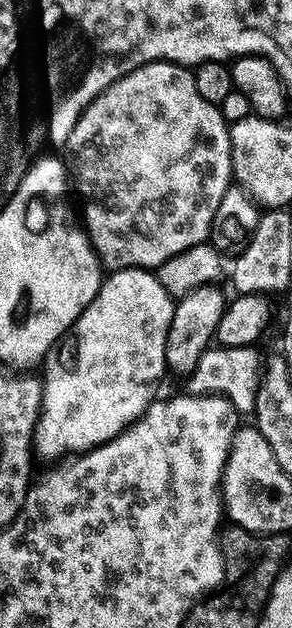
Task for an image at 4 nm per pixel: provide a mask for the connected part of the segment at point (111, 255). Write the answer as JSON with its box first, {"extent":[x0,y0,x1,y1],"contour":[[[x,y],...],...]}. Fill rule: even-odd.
{"extent":[66,62,233,271],"contour":[[[151,62],[145,66],[132,70],[124,77],[112,83],[107,90],[103,90],[97,98],[82,112],[78,124],[70,132],[66,149],[72,153],[70,161],[70,178],[74,183],[74,190],[85,198],[84,214],[82,210],[82,222],[88,231],[88,239],[96,249],[101,263],[109,271],[120,269],[144,269],[151,271],[159,268],[164,261],[171,257],[194,248],[195,245],[207,243],[212,237],[212,225],[216,220],[218,206],[222,204],[222,198],[226,196],[229,186],[233,185],[232,173],[232,131],[230,123],[224,119],[219,105],[206,96],[196,83],[196,75],[189,67],[180,66],[177,62]]]}

